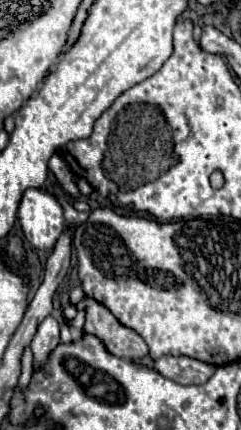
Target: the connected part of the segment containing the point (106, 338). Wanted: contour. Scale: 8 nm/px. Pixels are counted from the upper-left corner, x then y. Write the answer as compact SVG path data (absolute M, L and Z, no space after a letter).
M85 297L77 309L85 309L87 311L87 319L85 319L85 333L97 335L109 353L123 357L123 359L141 359L147 355L147 345L141 339L141 335L137 335L133 329L121 325L115 315L103 307L101 303L97 303L95 299Z

